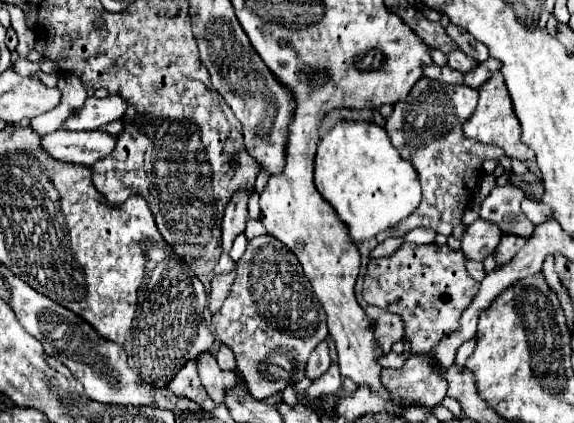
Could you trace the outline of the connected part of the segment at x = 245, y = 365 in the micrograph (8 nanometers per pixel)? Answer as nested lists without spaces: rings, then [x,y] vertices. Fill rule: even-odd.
[[[261,235],[247,243],[247,251],[237,261],[235,283],[221,311],[213,315],[213,329],[215,329],[215,335],[233,349],[237,357],[237,371],[243,375],[251,397],[263,401],[283,391],[287,385],[293,387],[297,381],[303,379],[303,371],[311,351],[329,335],[325,319],[327,315],[317,295],[313,293],[311,283],[305,277],[297,257],[275,237]]]

